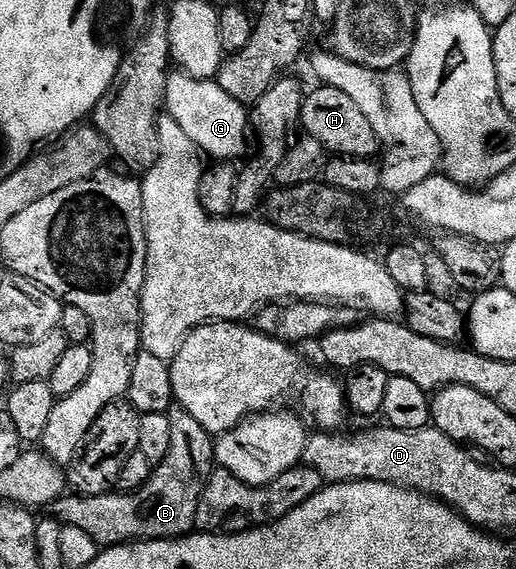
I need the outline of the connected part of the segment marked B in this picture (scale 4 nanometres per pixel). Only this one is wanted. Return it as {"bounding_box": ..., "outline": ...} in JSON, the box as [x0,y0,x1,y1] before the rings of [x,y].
{"bounding_box":[52,405,215,548],"outline":[[[174,405],[168,415],[171,420],[171,448],[167,456],[154,465],[153,474],[143,488],[99,496],[69,492],[53,503],[52,517],[62,526],[87,532],[87,536],[91,536],[91,540],[95,540],[101,548],[154,538],[183,538],[190,533],[195,527],[199,496],[215,469],[215,438],[182,406]]]}

